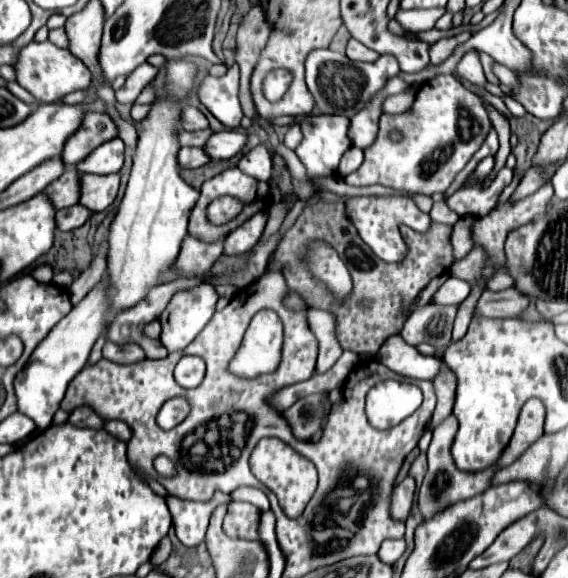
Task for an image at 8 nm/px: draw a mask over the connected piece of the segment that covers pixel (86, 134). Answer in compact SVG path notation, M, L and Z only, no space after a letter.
M88 112L84 116L84 124L80 124L80 132L74 132L68 138L68 144L64 144L62 160L66 166L82 162L96 146L100 146L104 140L116 138L116 126L114 122L100 112Z

